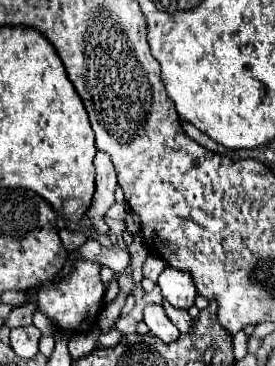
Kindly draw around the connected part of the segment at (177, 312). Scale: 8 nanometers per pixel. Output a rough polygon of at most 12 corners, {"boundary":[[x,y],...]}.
{"boundary":[[163,300],[163,310],[181,332],[191,330],[193,320],[181,308]]}

